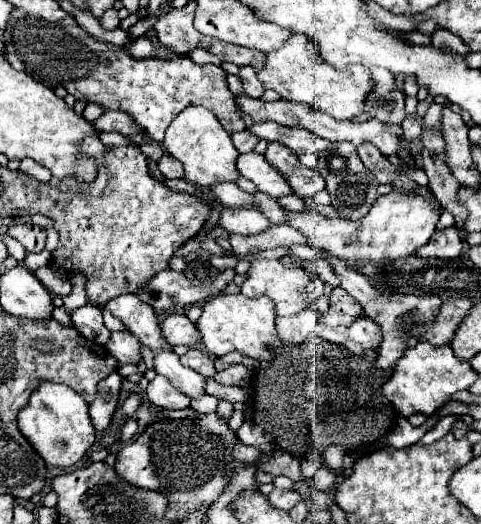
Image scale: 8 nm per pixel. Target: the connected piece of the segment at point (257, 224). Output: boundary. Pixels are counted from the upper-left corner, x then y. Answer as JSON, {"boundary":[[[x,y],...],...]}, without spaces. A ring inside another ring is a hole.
{"boundary":[[[222,209],[220,213],[220,225],[230,231],[230,233],[238,233],[238,235],[258,235],[264,233],[272,227],[270,219],[264,217],[264,213],[260,209]]]}

